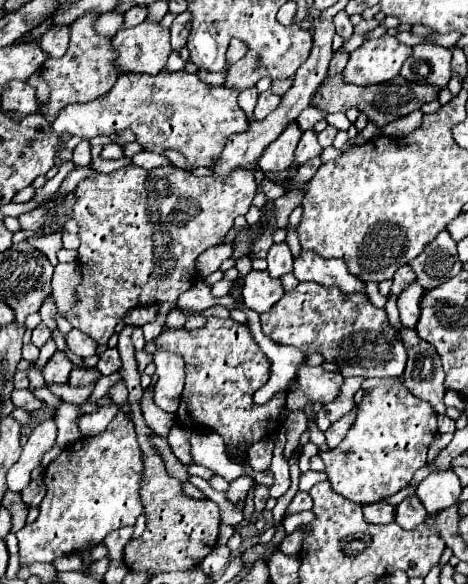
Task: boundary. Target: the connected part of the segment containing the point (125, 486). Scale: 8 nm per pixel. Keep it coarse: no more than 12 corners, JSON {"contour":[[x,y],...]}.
{"contour":[[119,412],[45,468],[19,564],[135,526],[141,450]]}

